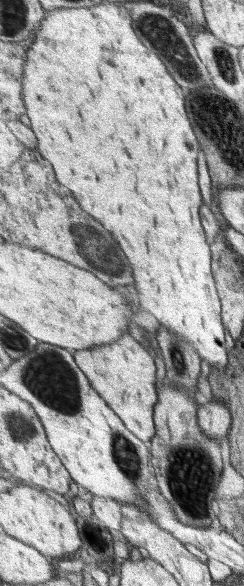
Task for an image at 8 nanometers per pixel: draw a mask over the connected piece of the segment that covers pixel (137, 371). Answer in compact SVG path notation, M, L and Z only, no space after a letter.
M124 334L118 342L104 344L92 349L75 350L75 360L111 408L123 419L129 430L144 442L151 444L157 434L155 407L159 403L156 382L156 361L148 349L132 335Z

